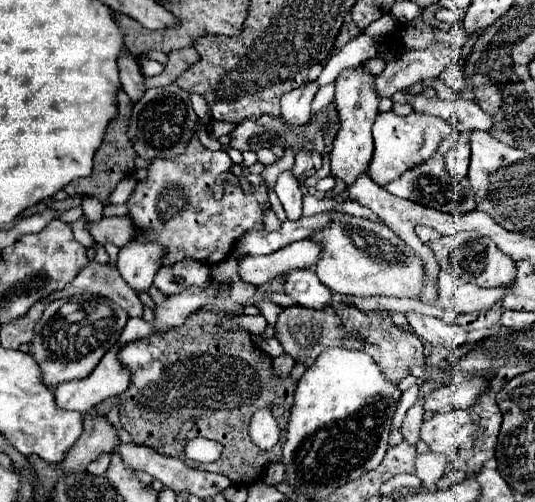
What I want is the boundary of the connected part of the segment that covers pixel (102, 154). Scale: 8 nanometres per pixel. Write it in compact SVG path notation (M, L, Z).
M124 90L118 92L118 118L110 122L108 130L106 130L106 136L104 136L104 142L102 146L98 148L96 156L94 156L94 170L90 176L82 178L82 180L74 180L70 182L64 192L68 196L76 196L76 194L82 194L82 196L94 196L98 198L102 204L108 204L108 198L112 194L112 190L118 186L120 180L124 180L126 176L134 174L134 148L132 148L132 142L126 134L128 130L128 122L130 122L130 114L132 114L132 106L130 106L130 98L126 96Z

